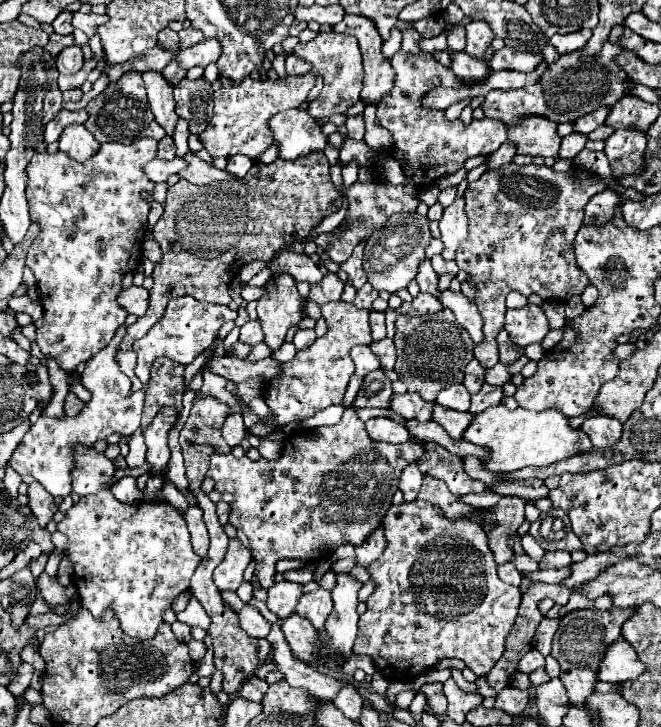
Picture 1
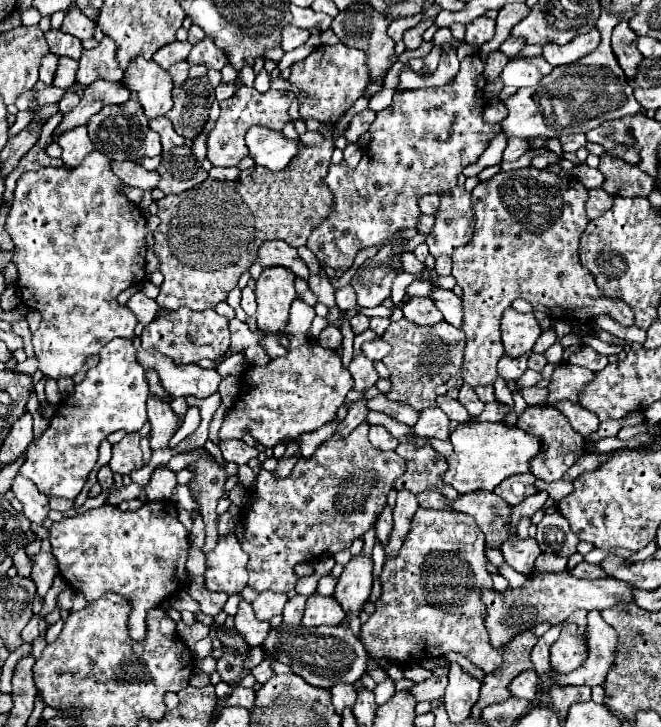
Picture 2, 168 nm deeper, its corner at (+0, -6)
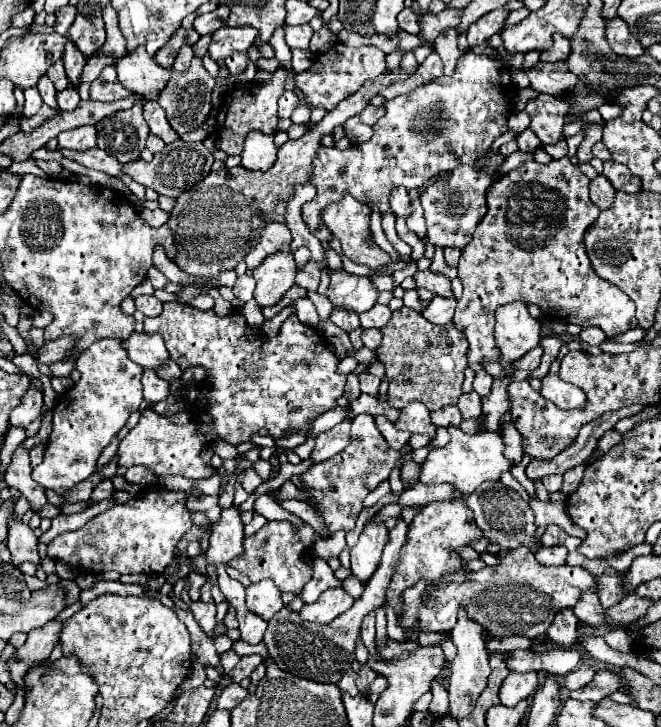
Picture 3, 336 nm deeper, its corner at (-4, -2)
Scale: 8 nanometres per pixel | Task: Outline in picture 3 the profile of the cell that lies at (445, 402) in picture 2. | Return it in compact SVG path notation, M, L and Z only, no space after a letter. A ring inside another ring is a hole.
M450 405L450 407L444 407L444 409L432 411L430 417L432 417L432 423L434 423L436 427L446 427L446 425L458 427L460 421L462 421L462 415L460 415L460 411L458 411L456 405Z

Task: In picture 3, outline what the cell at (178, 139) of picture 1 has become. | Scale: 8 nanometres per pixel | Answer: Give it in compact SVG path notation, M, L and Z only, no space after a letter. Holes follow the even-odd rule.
M144 101L142 105L144 105L144 119L146 119L152 135L160 137L164 143L172 143L172 141L180 139L178 133L168 125L166 115L156 101Z

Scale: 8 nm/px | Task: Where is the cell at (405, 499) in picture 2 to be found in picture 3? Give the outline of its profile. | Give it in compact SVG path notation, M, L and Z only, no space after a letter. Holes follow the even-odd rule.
M400 519L398 525L390 531L390 541L384 547L378 569L374 571L362 597L356 599L356 603L352 605L350 611L338 615L334 621L330 621L326 625L320 625L320 623L310 623L310 621L300 619L300 615L296 611L292 611L290 607L282 607L268 621L268 629L264 633L264 643L268 647L268 653L272 655L272 659L276 661L276 665L282 671L288 671L292 675L298 675L302 679L312 679L318 683L338 683L338 679L342 677L342 671L346 671L346 667L352 667L350 663L354 659L354 643L356 643L356 637L360 631L362 617L366 613L370 613L372 609L378 609L384 603L386 587L388 587L392 571L398 563L402 543L406 543L406 531L408 531L408 525Z

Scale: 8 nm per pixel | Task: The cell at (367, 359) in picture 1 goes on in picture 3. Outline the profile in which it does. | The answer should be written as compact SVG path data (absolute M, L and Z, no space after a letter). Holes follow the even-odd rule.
M360 373L358 375L360 390L362 393L369 394L374 397L378 397L378 387L380 387L380 377L374 377L370 373Z

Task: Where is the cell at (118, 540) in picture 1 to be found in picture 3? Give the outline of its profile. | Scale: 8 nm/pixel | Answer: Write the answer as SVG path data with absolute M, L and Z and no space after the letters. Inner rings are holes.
M146 487L136 497L132 497L124 505L114 505L112 509L92 517L82 529L72 533L58 535L48 545L48 555L52 559L60 559L68 563L72 569L88 571L88 573L102 573L102 571L118 571L118 573L164 573L166 565L174 561L174 547L180 537L192 527L190 513L186 509L186 493L184 491L170 491L164 487Z

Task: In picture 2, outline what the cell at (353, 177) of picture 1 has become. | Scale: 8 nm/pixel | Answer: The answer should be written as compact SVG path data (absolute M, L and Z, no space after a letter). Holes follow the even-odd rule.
M349 143L343 151L344 161L351 168L355 168L361 160L364 151L357 145Z

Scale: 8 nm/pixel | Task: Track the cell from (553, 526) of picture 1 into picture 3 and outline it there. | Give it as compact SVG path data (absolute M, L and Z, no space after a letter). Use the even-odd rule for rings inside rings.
M548 525L546 533L542 535L542 545L544 547L554 547L554 545L566 545L568 549L576 549L580 545L580 539L570 537L564 529L560 529L558 525ZM572 543L572 545L570 545Z

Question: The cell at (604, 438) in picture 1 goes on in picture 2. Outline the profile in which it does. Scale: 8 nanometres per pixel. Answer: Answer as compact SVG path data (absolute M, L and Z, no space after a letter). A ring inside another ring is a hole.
M562 403L562 407L558 407L558 409L566 415L568 423L574 427L574 431L578 431L584 439L598 431L598 425L600 425L598 417L590 411L586 411L584 407L580 407L578 403Z

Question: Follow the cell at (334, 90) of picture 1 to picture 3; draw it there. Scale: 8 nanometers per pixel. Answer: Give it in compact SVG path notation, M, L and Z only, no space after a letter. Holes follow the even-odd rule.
M336 43L330 47L328 53L316 55L310 69L296 75L296 87L304 93L310 105L332 111L340 101L354 95L364 85L364 81L374 79L386 71L384 57L386 57L384 51L380 51L378 47L370 47L370 45L368 47L348 47L348 45Z

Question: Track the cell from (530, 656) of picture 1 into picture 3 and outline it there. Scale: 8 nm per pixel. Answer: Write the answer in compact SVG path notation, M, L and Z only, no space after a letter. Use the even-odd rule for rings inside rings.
M522 673L522 675L508 675L500 687L500 703L506 707L514 707L522 699L530 699L532 693L538 689L536 673Z

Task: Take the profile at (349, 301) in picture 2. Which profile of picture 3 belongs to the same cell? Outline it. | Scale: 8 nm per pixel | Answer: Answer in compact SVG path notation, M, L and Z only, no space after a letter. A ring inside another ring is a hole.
M332 311L330 319L332 319L334 325L338 325L340 329L344 329L346 333L354 331L356 327L360 327L360 323L358 323L358 315L354 315L354 313L350 313L350 315L342 315L342 311Z

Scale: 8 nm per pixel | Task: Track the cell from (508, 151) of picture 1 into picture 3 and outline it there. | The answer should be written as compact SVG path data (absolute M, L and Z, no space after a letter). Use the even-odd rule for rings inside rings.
M530 129L522 131L522 133L516 137L516 141L518 141L520 151L524 151L524 153L534 153L534 151L538 149L538 145L540 145L540 139L538 139Z

